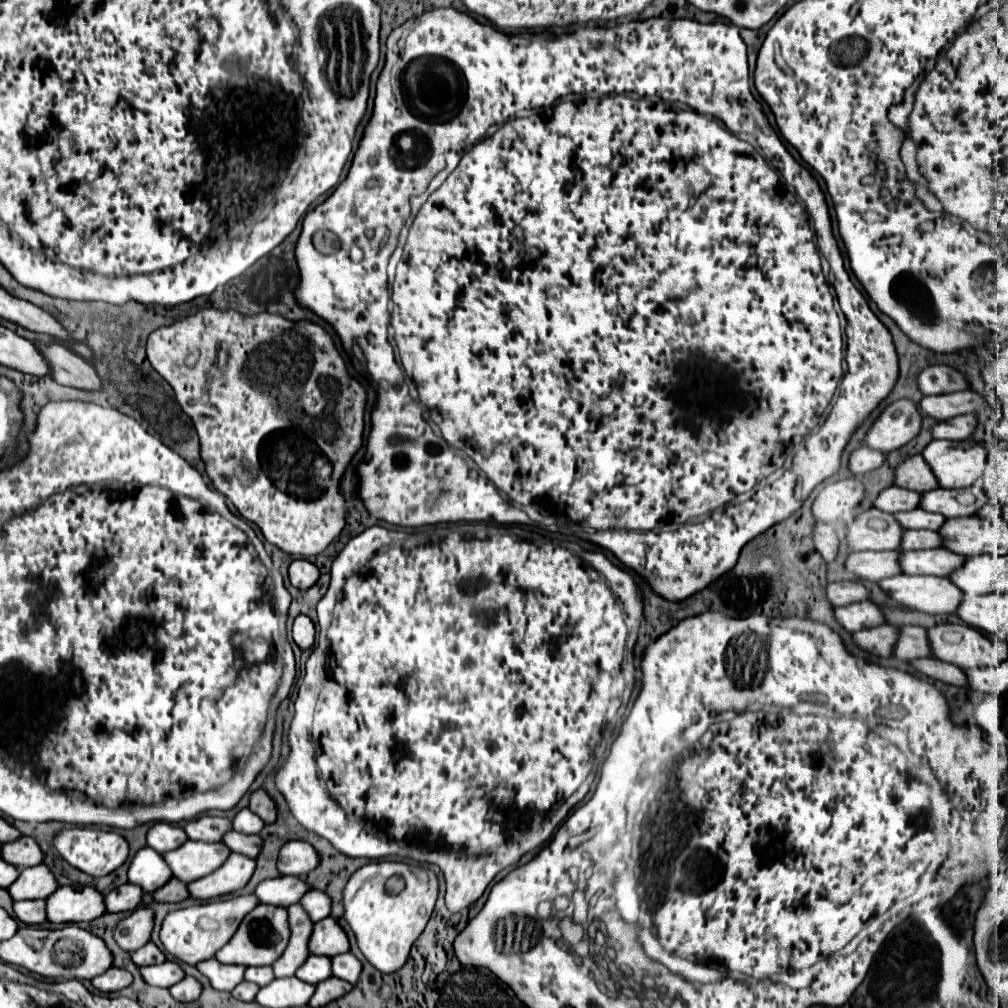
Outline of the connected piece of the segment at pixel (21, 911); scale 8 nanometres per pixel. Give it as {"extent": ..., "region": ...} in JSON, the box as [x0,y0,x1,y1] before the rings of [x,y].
{"extent":[13,900,47,924],"region":[[[25,900],[25,902],[15,902],[13,906],[15,916],[25,922],[25,924],[43,924],[47,920],[45,912],[45,900]]]}

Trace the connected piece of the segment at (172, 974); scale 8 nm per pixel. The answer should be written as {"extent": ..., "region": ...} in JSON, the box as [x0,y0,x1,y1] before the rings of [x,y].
{"extent":[141,960,185,988],"region":[[[167,960],[167,962],[157,964],[157,966],[145,966],[145,968],[141,968],[141,976],[151,986],[171,988],[173,984],[177,984],[179,980],[185,978],[185,972],[181,970],[181,966],[177,962],[169,962]]]}

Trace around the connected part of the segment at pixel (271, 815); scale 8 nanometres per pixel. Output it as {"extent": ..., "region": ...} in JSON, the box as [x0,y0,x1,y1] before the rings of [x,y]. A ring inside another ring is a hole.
{"extent":[249,788,277,824],"region":[[[259,788],[257,792],[251,794],[249,810],[255,812],[257,816],[261,816],[265,824],[271,824],[277,820],[277,806],[275,806],[273,798],[267,794],[267,790],[263,790],[263,788]]]}

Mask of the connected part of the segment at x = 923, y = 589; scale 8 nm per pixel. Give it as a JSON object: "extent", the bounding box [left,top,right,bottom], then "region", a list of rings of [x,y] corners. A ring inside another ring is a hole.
{"extent":[879,574,963,614],"region":[[[899,574],[881,580],[879,586],[895,602],[927,614],[953,614],[959,608],[959,600],[963,600],[963,592],[951,580],[939,576]]]}

